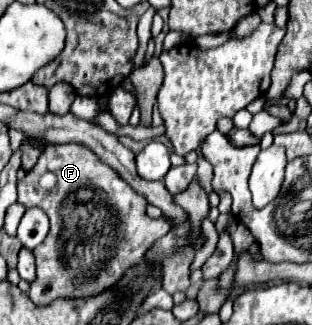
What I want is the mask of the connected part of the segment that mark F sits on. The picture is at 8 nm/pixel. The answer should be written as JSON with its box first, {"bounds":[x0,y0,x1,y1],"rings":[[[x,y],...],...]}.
{"bounds":[18,143,170,306],"rings":[[[77,143],[47,145],[36,166],[18,180],[18,202],[26,208],[42,208],[50,218],[50,232],[46,240],[36,246],[36,280],[30,284],[28,296],[36,306],[48,306],[56,298],[92,298],[110,290],[124,272],[136,266],[146,250],[162,238],[170,224],[164,218],[152,220],[146,216],[146,198],[136,194],[116,170],[100,162],[100,158],[86,146]]]}

